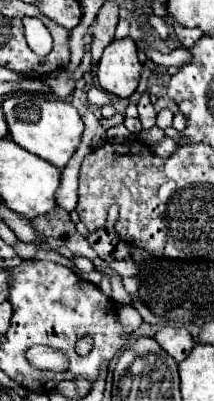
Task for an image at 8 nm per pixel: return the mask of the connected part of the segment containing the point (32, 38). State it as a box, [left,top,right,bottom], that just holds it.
[25,18,51,56]

